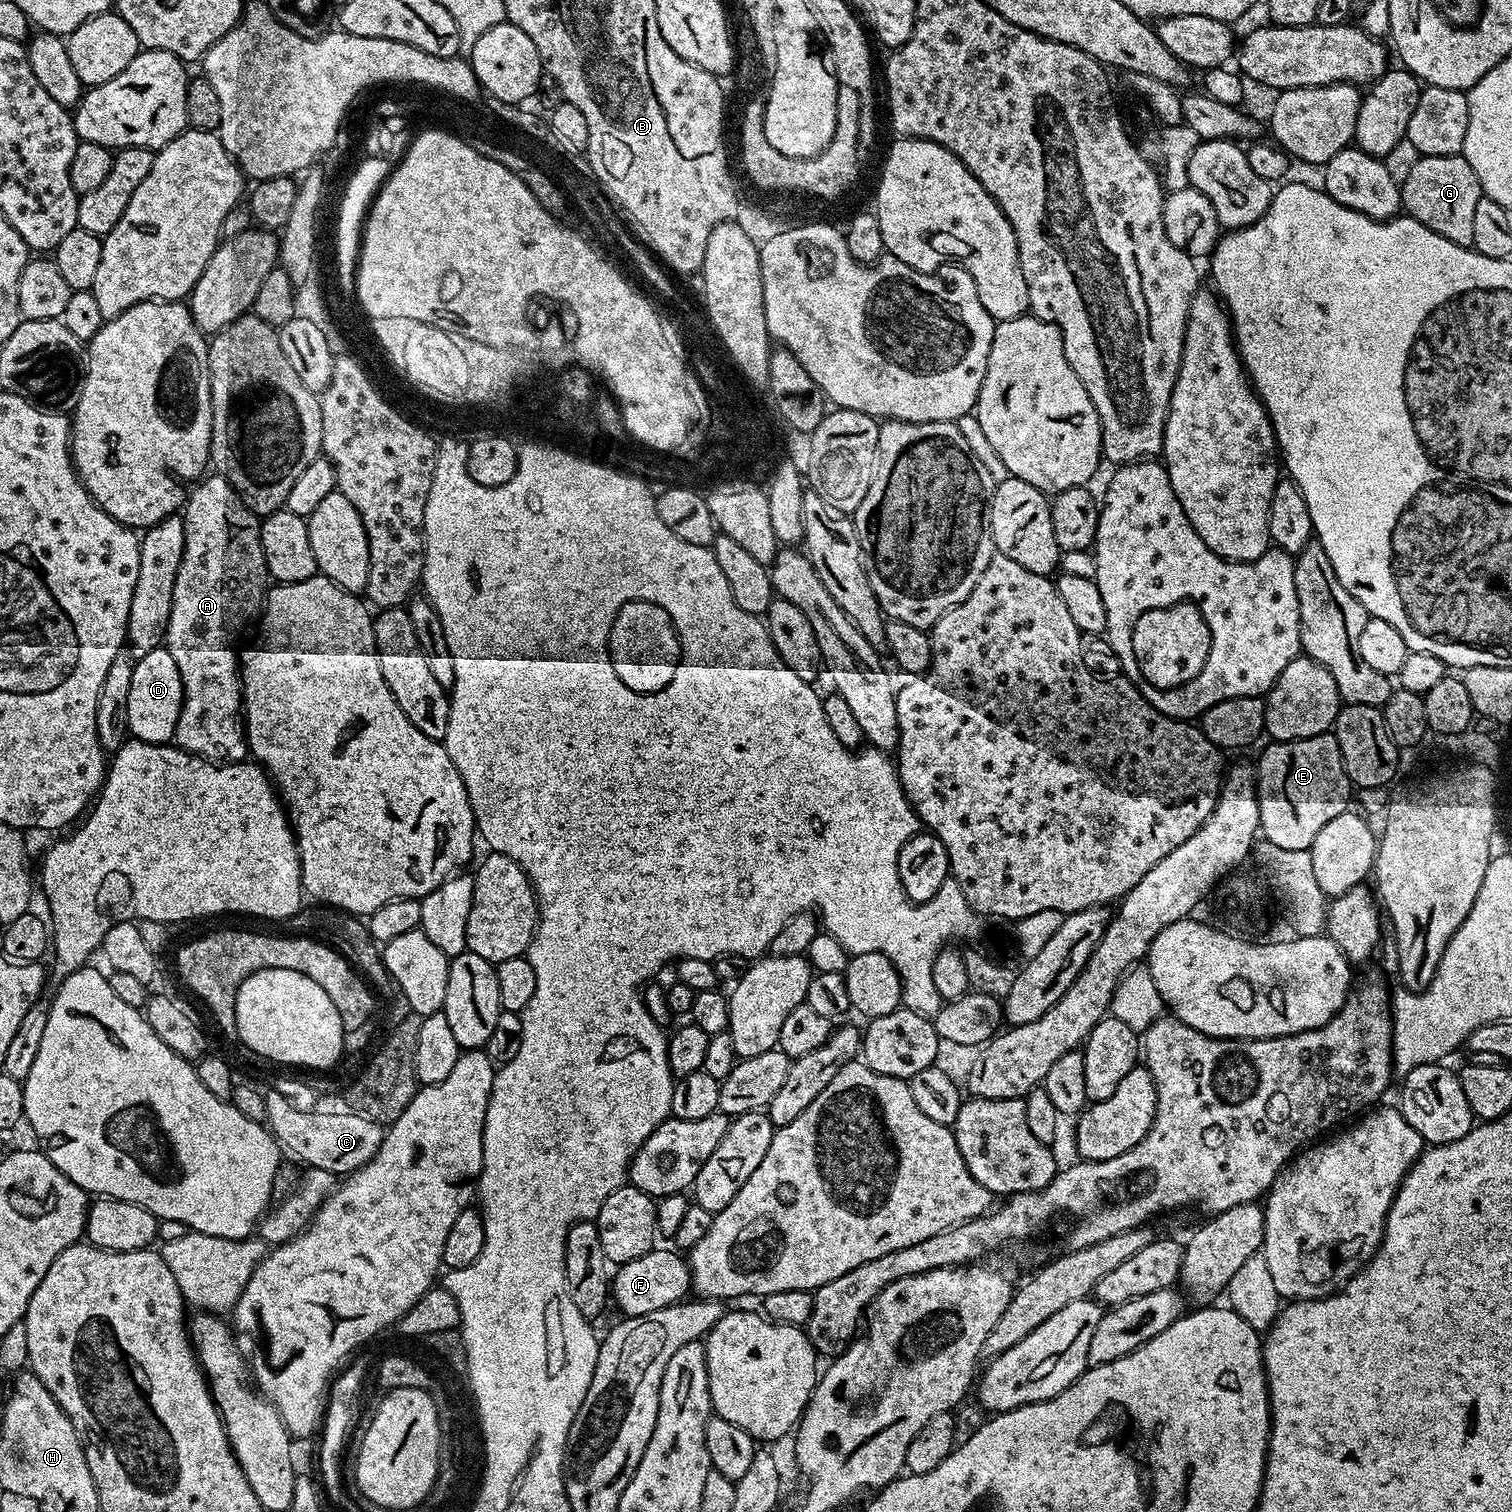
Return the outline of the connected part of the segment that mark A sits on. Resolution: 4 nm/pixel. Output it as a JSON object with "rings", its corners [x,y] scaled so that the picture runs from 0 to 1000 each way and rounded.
{"rings":[[[138,313],[134,315],[129,321],[130,323],[124,326],[120,337],[122,342],[122,363],[120,364],[120,370],[118,374],[118,381],[115,382],[115,396],[112,401],[112,411],[111,416],[108,417],[108,426],[111,431],[115,435],[115,438],[118,440],[118,446],[120,446],[120,454],[122,454],[122,464],[120,464],[120,470],[119,474],[116,478],[116,489],[118,490],[118,494],[132,499],[133,501],[138,501],[141,499],[140,497],[146,497],[147,495],[151,495],[153,492],[153,489],[156,486],[159,486],[160,481],[156,479],[156,470],[159,470],[161,464],[161,456],[159,454],[159,437],[156,431],[153,429],[153,423],[155,422],[156,418],[159,418],[161,415],[161,412],[166,409],[167,407],[173,404],[173,400],[176,396],[176,389],[175,392],[175,386],[178,386],[177,376],[175,373],[175,367],[173,366],[173,358],[172,358],[172,347],[173,342],[169,339],[165,338],[160,332],[160,329],[152,321],[152,319],[149,319],[147,315],[145,313]]]}

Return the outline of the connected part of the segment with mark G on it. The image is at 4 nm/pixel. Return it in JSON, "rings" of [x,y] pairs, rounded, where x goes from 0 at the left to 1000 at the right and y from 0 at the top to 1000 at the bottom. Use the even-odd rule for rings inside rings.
{"rings":[[[939,103],[931,111],[926,122],[926,134],[931,142],[940,149],[954,155],[959,160],[974,164],[975,160],[975,139],[979,131],[979,121],[969,103]]]}

